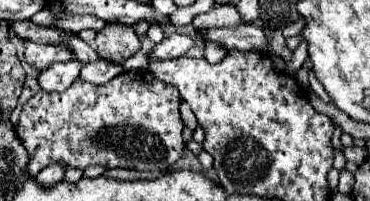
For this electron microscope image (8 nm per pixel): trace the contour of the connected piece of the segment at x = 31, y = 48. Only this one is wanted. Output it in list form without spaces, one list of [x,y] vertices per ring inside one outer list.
[[[26,41],[26,63],[36,67],[36,69],[48,69],[52,63],[64,63],[70,61],[74,55],[70,53],[68,47],[62,45],[40,45]]]

